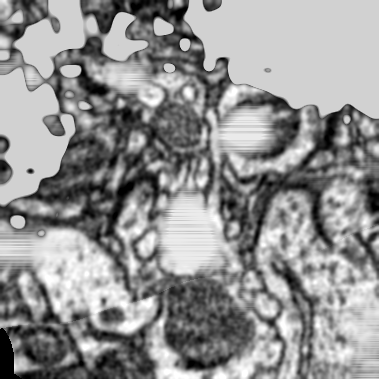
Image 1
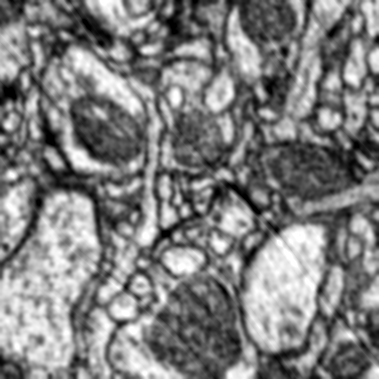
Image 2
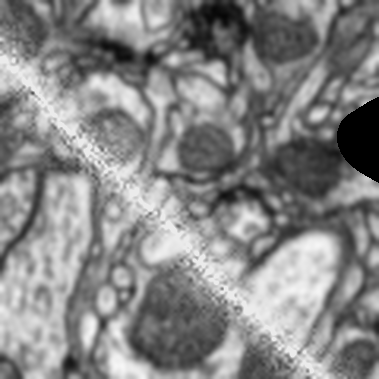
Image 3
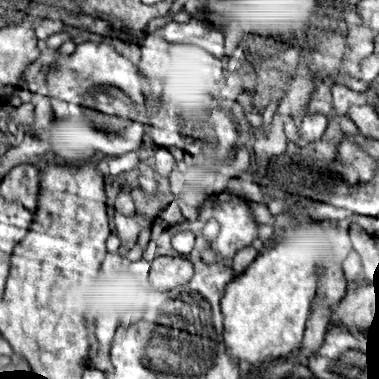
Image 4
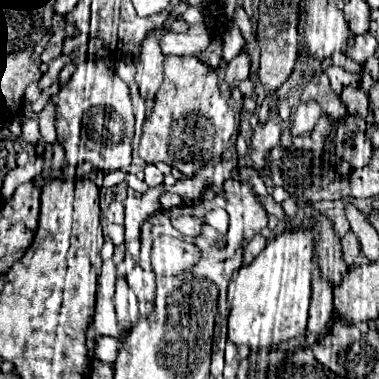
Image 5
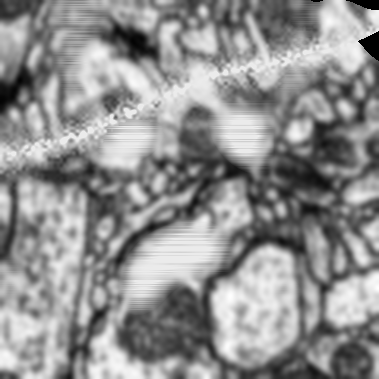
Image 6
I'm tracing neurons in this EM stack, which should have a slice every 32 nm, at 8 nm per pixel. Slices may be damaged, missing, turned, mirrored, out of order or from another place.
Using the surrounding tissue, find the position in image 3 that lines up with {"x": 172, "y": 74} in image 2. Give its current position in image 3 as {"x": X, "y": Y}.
{"x": 187, "y": 88}

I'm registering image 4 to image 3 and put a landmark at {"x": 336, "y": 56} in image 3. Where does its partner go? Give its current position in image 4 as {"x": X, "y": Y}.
{"x": 316, "y": 54}

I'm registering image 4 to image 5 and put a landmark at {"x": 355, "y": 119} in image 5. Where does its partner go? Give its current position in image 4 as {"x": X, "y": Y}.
{"x": 363, "y": 132}

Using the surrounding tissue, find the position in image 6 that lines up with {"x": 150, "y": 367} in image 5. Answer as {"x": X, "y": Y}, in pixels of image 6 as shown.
{"x": 110, "y": 347}

